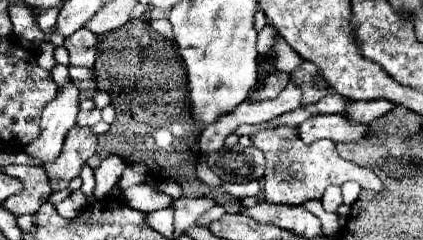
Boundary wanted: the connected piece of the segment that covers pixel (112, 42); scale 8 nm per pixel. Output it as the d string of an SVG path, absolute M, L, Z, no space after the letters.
M135 18L117 30L97 36L97 60L93 68L99 90L109 92L113 96L113 106L117 108L117 116L109 132L99 136L97 156L107 158L109 154L117 154L127 164L143 162L153 174L161 178L175 178L183 186L183 196L211 196L227 212L237 212L241 206L241 202L237 204L237 198L225 190L205 186L195 174L195 166L201 156L201 130L195 124L189 104L187 70L177 52L177 44L157 34L145 20Z

